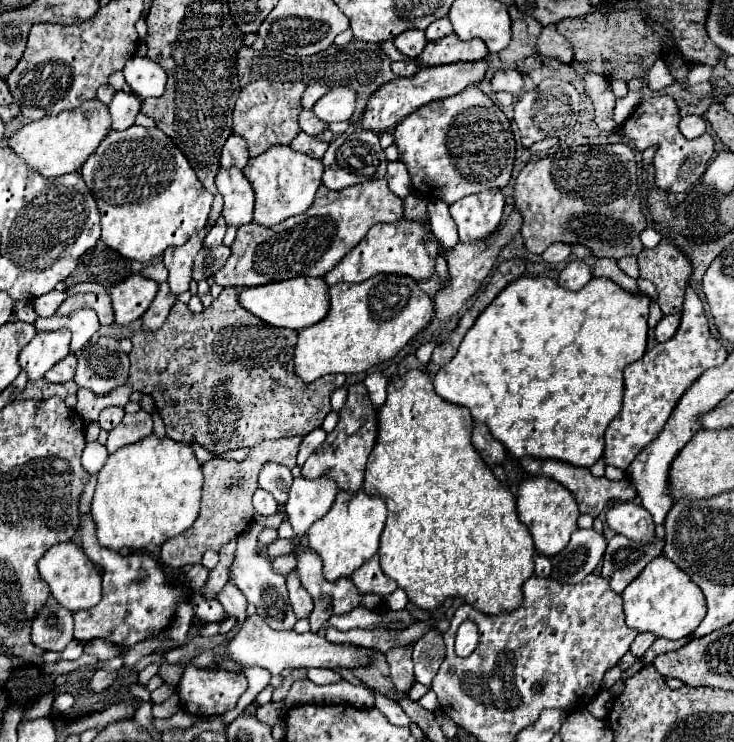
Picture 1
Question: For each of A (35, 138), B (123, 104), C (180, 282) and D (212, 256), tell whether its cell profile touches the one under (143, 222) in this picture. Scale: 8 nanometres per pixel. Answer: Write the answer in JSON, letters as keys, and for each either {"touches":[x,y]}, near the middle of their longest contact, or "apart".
{"A":{"touches":[93,151]},"B":{"touches":[123,129]},"C":{"touches":[183,243]},"D":"apart"}

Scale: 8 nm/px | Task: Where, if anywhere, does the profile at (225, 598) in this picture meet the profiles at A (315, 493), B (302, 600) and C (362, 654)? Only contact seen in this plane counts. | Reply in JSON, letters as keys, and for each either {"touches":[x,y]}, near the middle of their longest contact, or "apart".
{"A":"apart","B":"apart","C":{"touches":[241,625]}}

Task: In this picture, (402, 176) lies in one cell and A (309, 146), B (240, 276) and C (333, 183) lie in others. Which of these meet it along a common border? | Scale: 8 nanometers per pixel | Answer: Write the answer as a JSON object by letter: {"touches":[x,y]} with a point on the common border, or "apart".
{"A":"apart","B":{"touches":[390,189]},"C":{"touches":[387,168]}}

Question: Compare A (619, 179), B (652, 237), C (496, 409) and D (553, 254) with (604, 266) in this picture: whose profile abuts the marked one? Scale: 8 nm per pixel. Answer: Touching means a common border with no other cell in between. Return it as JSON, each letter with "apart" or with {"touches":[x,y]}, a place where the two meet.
{"A":{"touches":[609,258]},"B":"apart","C":{"touches":[617,284]},"D":"apart"}

